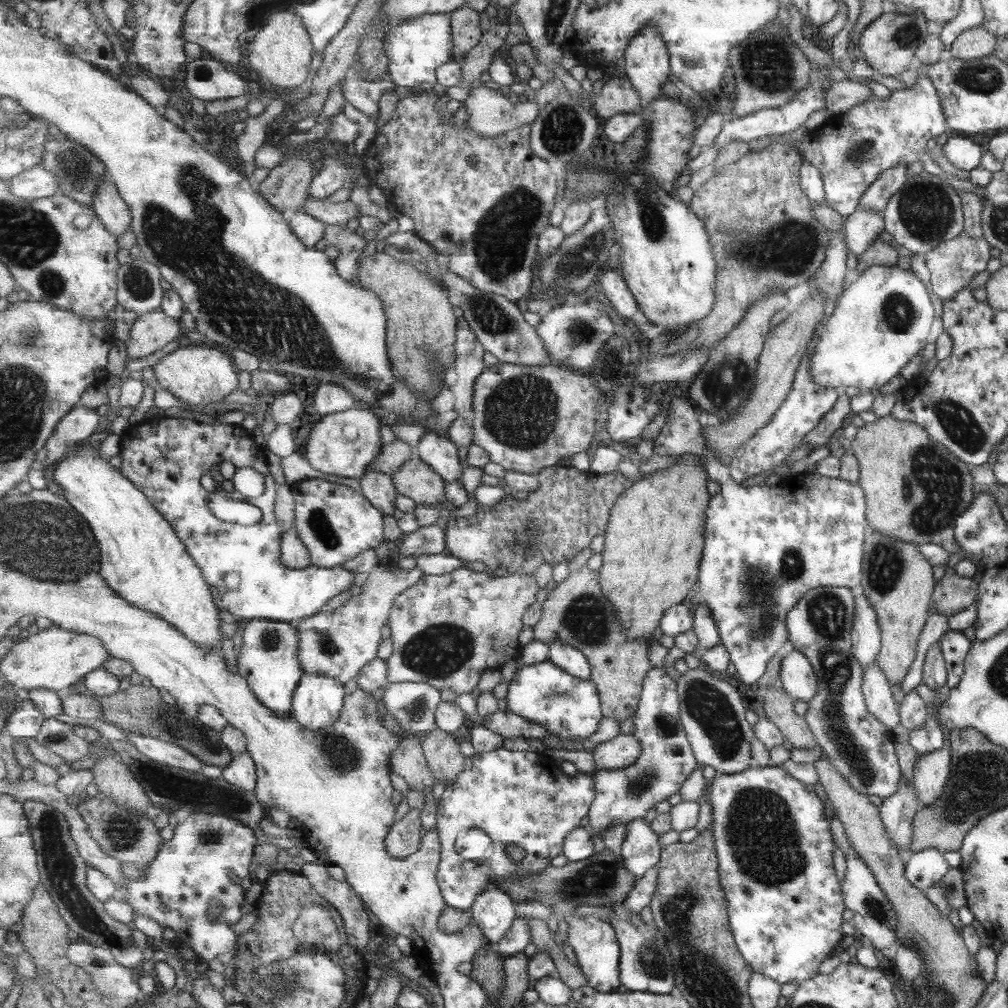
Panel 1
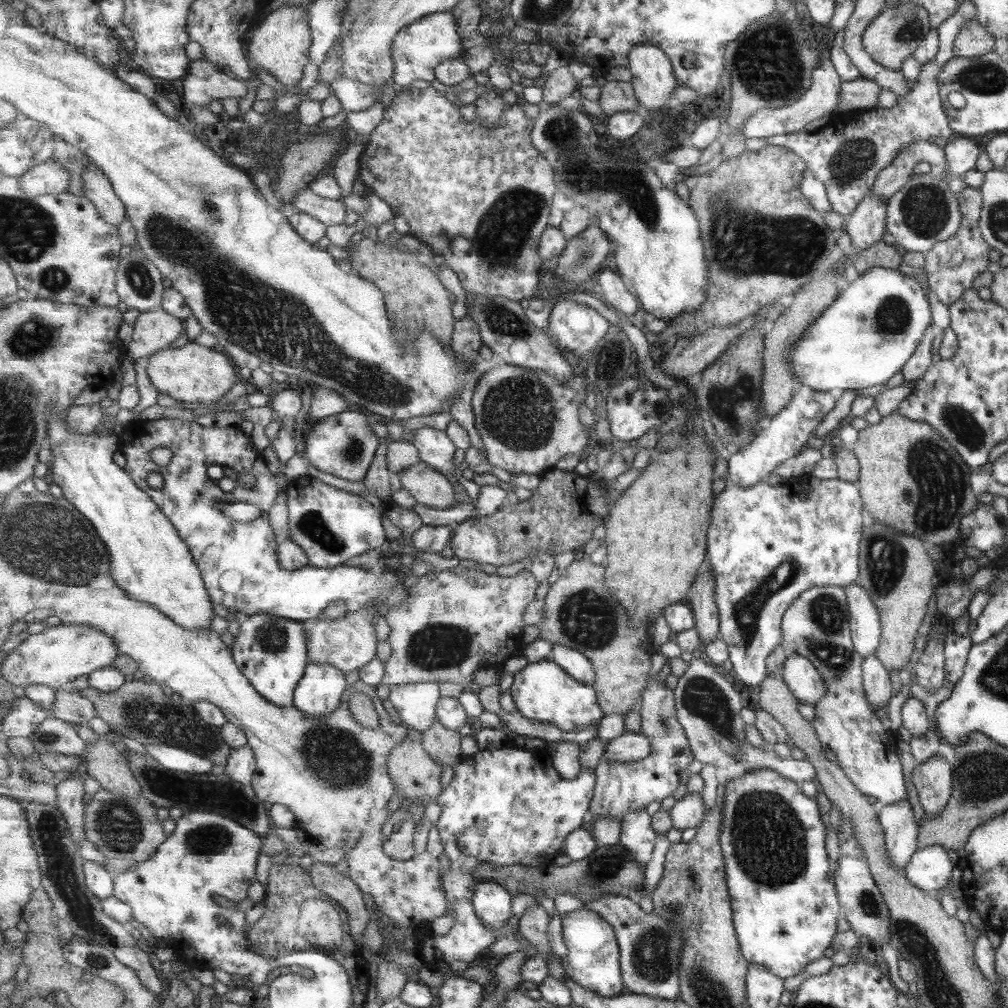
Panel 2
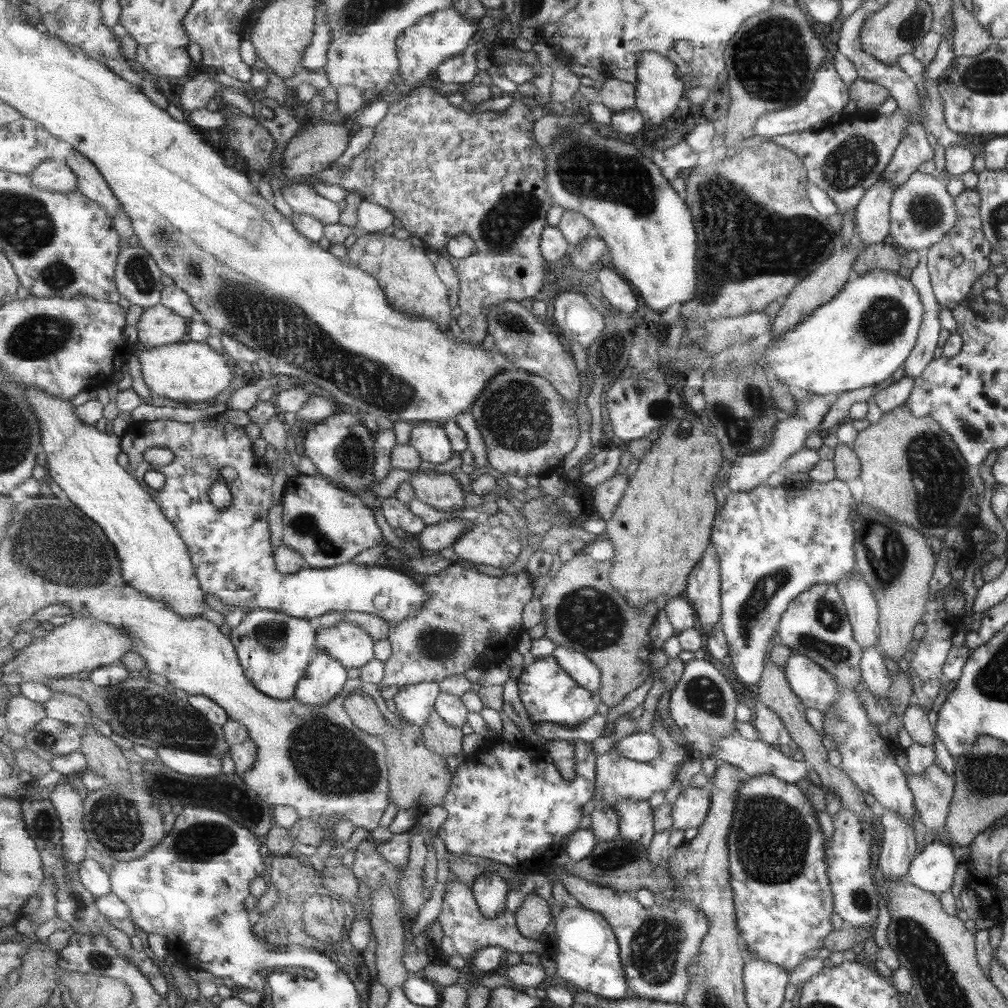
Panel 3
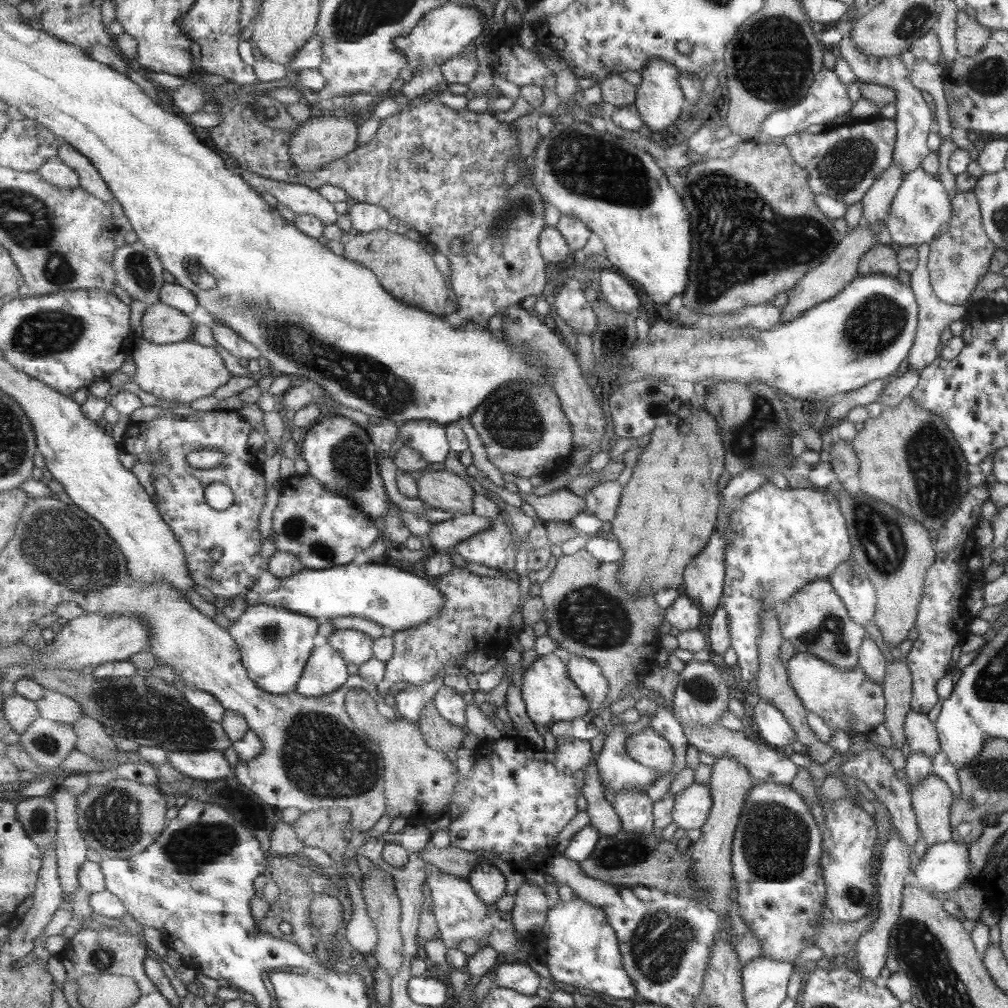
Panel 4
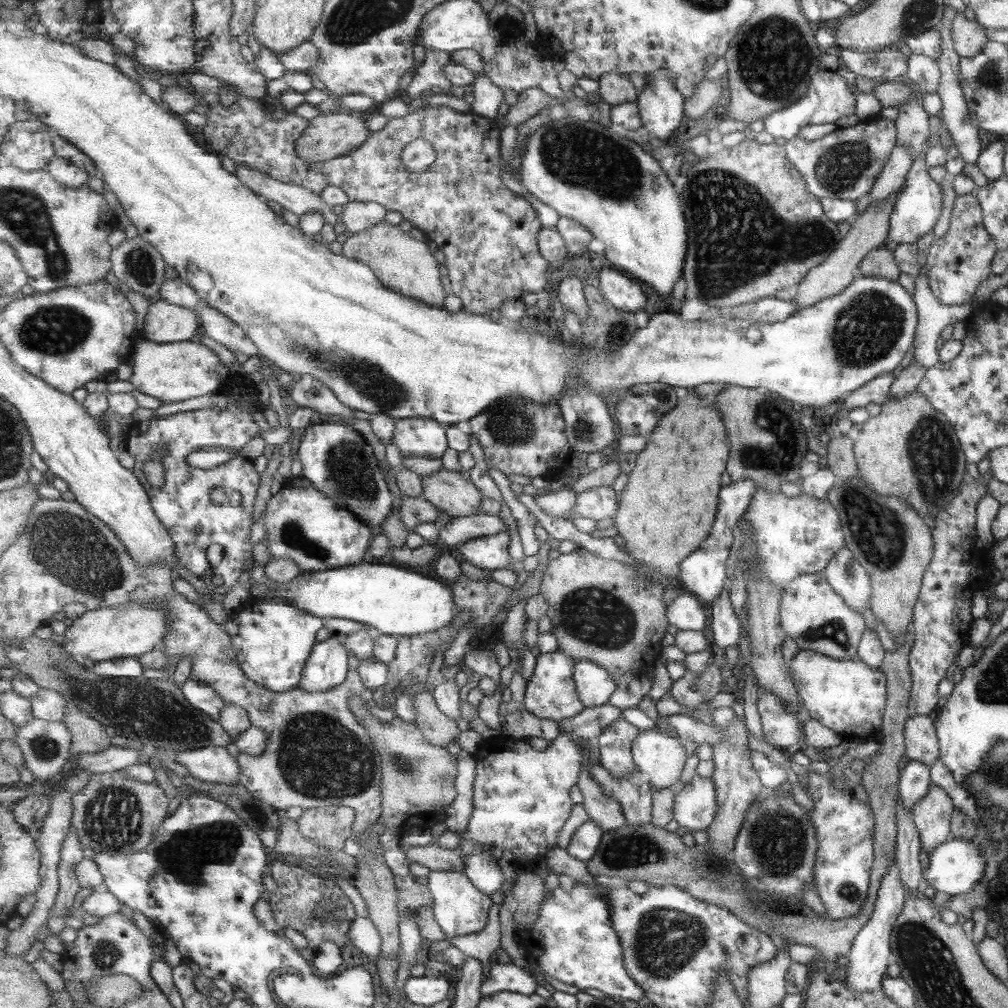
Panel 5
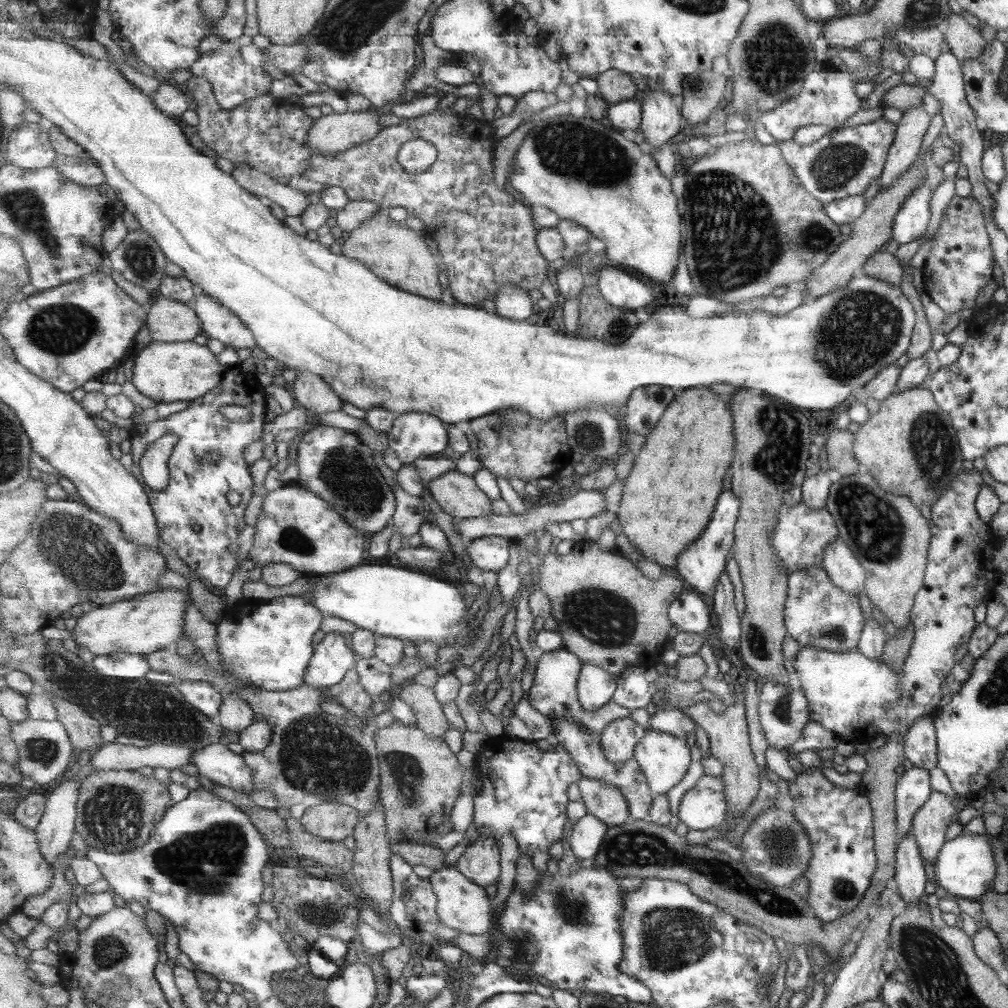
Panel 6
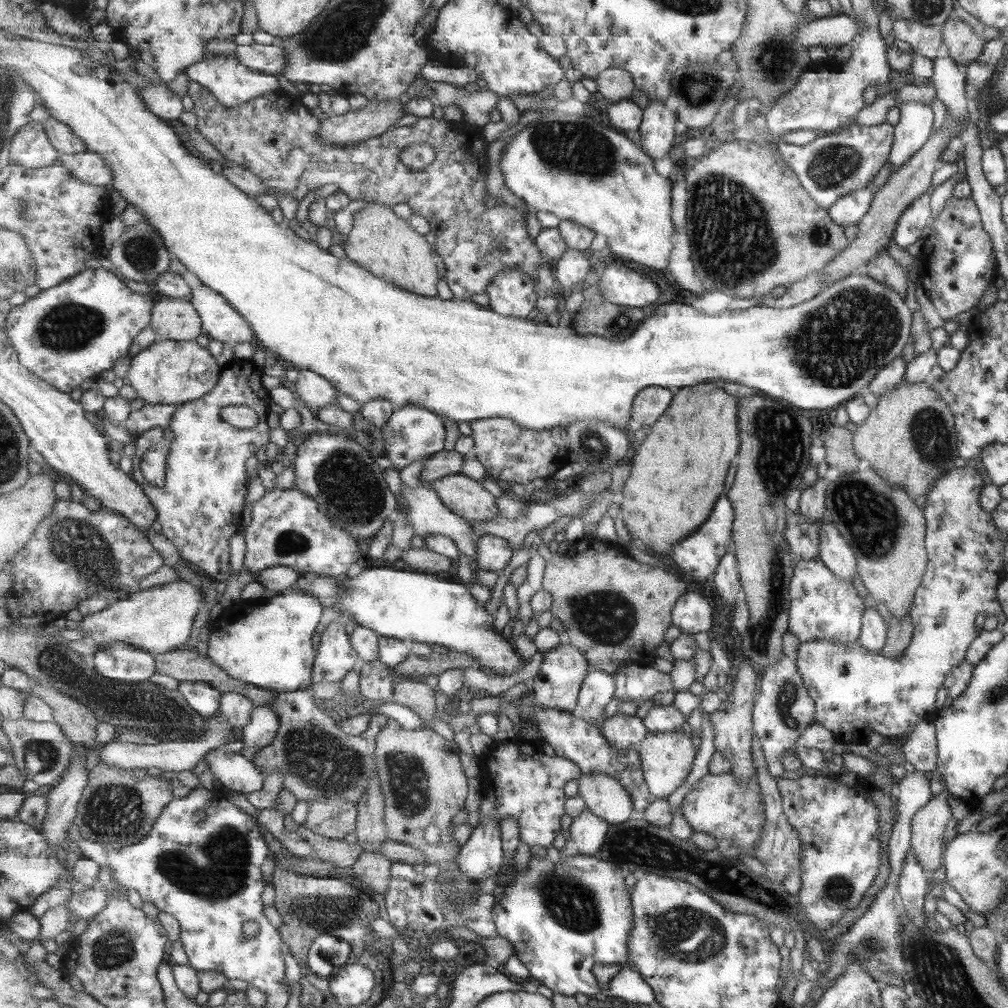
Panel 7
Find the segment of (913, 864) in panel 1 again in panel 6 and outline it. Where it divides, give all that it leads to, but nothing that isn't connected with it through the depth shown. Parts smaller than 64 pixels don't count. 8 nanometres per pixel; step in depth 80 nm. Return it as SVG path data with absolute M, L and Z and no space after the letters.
M975 833L959 834L948 840L937 854L933 864L934 884L941 886L945 892L954 897L970 901L979 901L987 889L991 889L995 876L995 863L991 855L991 845L983 835Z

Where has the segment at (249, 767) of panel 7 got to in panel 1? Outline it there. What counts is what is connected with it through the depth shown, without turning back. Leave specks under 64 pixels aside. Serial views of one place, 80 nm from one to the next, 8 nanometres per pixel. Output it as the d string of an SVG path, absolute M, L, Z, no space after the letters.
M131 732L131 734L126 734L126 738L141 754L161 764L179 767L191 772L200 771L205 764L199 757L181 748L181 746L164 742L153 738L153 736L141 736L137 732Z

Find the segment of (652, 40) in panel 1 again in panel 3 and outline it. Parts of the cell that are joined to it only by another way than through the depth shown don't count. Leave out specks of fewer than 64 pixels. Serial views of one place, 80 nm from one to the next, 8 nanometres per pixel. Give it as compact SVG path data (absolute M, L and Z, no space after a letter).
M659 51L640 52L636 72L637 109L645 116L646 120L661 124L665 118L669 118L677 110L677 104L681 102L684 91L689 87L688 81L679 76L677 65L667 55L661 54Z

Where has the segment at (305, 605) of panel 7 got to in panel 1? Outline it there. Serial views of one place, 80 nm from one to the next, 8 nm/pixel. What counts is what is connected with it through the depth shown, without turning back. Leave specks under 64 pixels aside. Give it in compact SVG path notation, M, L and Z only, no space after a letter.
M256 618L243 622L242 638L243 644L237 658L239 674L248 680L248 685L263 706L270 708L279 718L292 716L292 702L305 674L299 660L299 639L295 625Z

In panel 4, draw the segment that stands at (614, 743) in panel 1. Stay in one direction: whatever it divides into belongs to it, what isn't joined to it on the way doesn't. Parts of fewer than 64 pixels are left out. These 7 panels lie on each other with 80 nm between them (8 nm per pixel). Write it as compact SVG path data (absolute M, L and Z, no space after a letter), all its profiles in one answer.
M651 727L635 736L628 737L625 740L625 746L626 752L633 760L656 768L660 772L660 776L669 772L673 766L675 752L671 744Z

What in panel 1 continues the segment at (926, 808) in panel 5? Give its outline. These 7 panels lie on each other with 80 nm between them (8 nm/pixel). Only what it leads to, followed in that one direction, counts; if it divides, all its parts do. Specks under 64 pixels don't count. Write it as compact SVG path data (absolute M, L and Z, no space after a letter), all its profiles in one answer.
M943 749L918 755L912 768L912 785L918 799L926 808L933 806L941 794L947 775L950 772L950 753Z

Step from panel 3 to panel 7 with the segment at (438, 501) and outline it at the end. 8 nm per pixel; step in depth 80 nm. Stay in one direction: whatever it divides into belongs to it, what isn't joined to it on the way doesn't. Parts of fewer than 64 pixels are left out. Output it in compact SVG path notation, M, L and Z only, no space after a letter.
M462 473L453 474L432 484L445 506L470 524L487 522L499 516L497 498L473 478Z

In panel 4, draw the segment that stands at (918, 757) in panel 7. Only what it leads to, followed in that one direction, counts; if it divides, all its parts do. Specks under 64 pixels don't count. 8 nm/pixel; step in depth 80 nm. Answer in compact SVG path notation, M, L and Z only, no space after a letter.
M913 711L907 712L903 726L904 738L910 748L910 752L922 752L928 757L938 752L940 744L938 736L926 715Z

